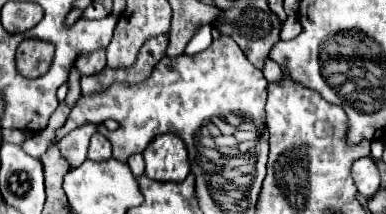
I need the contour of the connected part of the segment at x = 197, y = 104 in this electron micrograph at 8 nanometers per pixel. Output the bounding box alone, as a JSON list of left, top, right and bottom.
[55,35,267,161]

